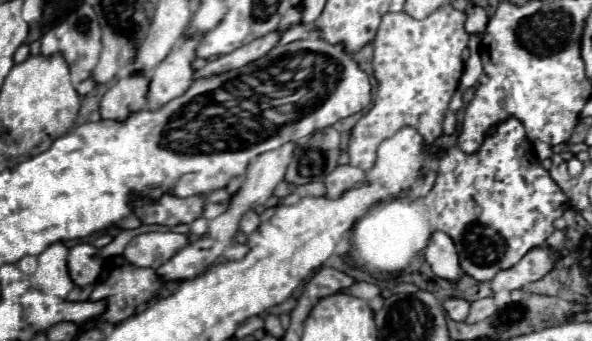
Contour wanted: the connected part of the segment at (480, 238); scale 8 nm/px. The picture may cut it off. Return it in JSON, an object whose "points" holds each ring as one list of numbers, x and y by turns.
{"points":[[514,117,490,127,480,149,470,155,458,147,446,149,446,153,438,159,438,177,434,187,424,197,432,229,444,231,452,237,458,249,460,269,476,281,490,281,498,271,516,265,534,245,544,245,554,231,554,219,564,215,566,201,566,193,540,165,532,143,524,135,522,121]]}

